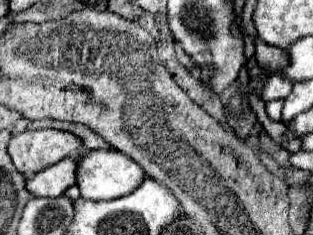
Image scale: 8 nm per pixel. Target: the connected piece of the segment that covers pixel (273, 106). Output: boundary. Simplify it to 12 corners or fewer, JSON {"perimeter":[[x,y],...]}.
{"perimeter":[[274,100],[266,103],[269,118],[280,121],[284,101]]}

